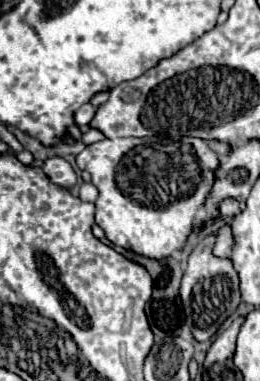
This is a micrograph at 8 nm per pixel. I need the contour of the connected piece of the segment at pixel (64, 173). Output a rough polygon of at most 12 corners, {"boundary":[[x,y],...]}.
{"boundary":[[47,158],[43,172],[59,186],[77,182],[65,158]]}

